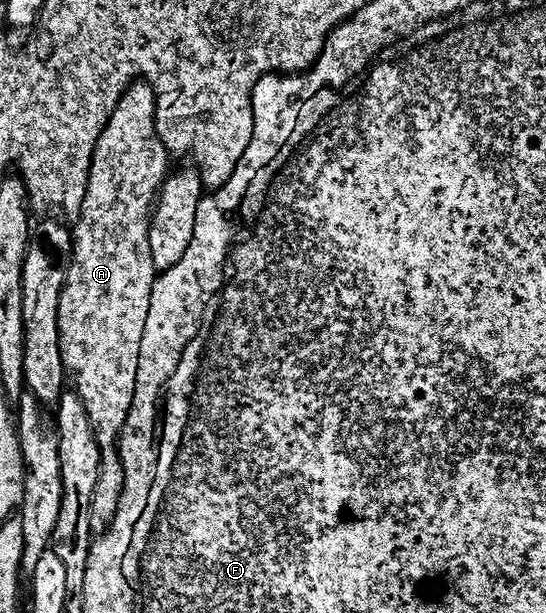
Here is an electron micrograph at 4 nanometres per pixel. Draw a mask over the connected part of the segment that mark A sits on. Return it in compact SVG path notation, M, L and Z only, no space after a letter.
M133 83L116 101L114 111L96 140L88 182L84 188L78 212L80 218L71 226L72 252L68 258L66 279L58 299L58 343L62 351L65 374L74 384L74 392L82 399L94 439L100 448L98 483L90 499L90 527L99 535L108 529L114 519L124 486L124 468L120 462L118 442L120 429L126 423L138 375L138 355L142 347L142 331L150 311L152 283L158 276L154 259L150 255L148 226L158 190L169 170L170 154L156 136L156 96L147 83Z

